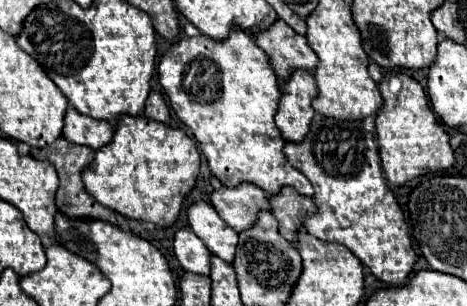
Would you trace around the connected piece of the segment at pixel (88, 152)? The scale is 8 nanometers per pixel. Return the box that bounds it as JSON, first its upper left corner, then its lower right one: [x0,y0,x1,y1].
[31,136,117,224]

